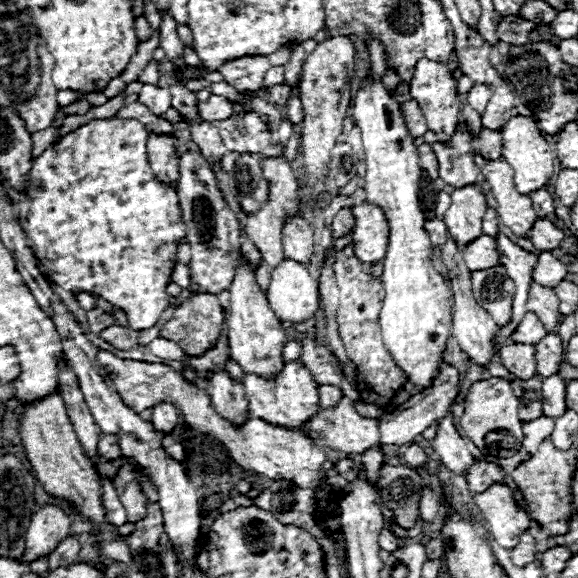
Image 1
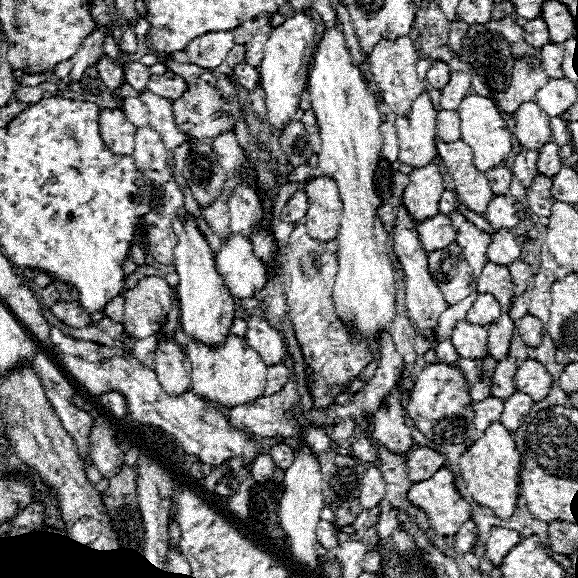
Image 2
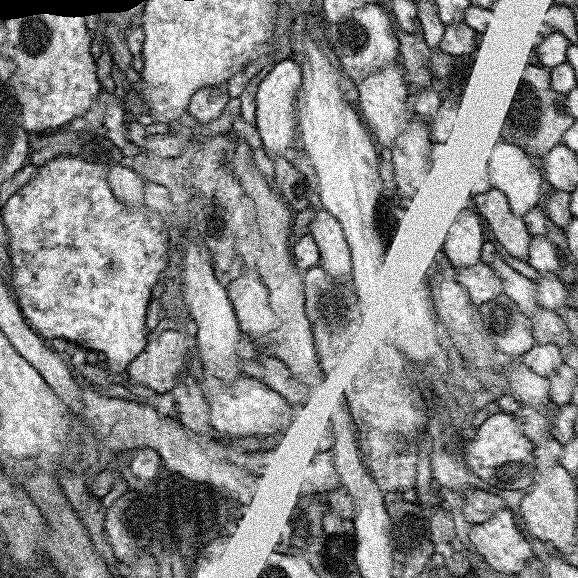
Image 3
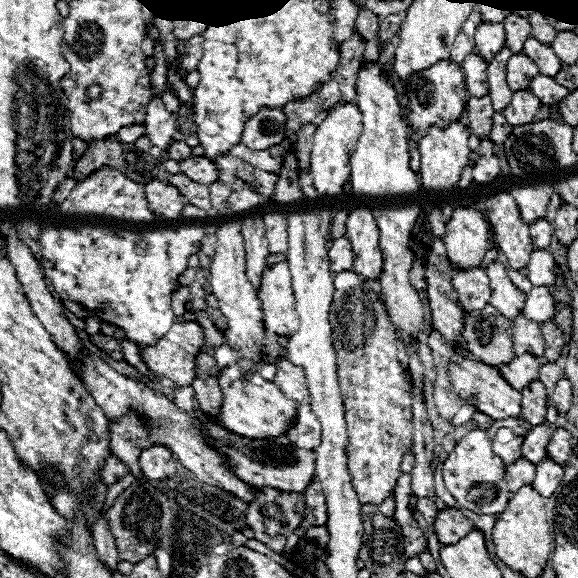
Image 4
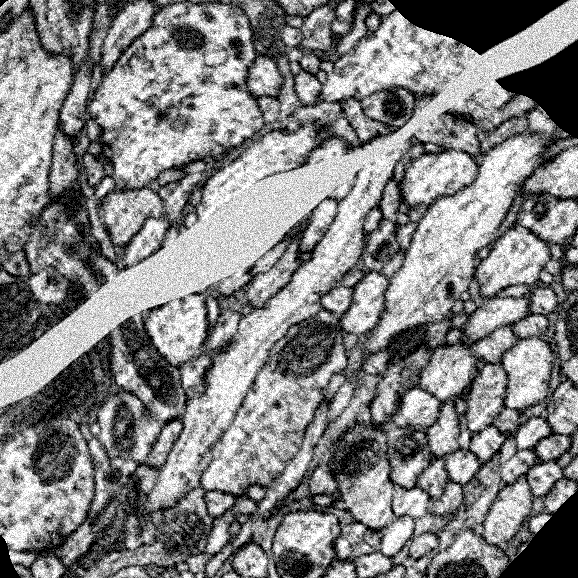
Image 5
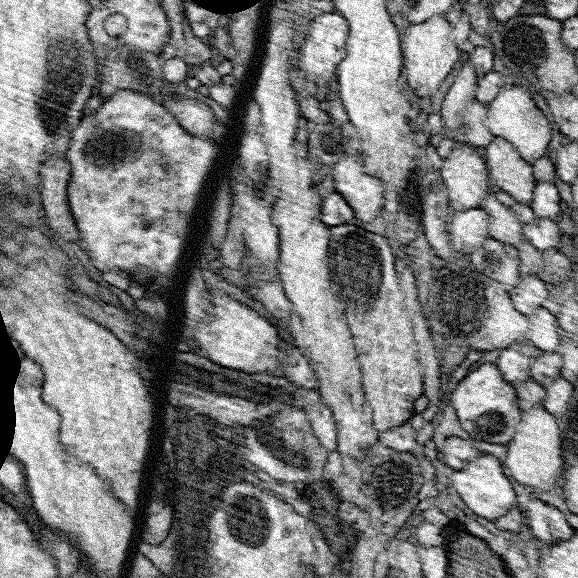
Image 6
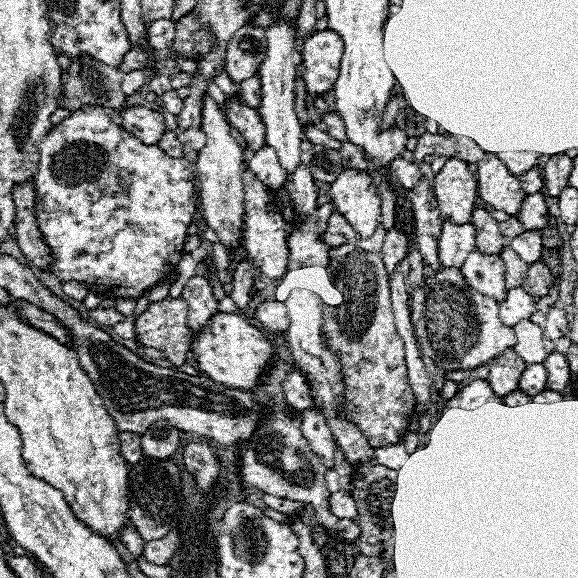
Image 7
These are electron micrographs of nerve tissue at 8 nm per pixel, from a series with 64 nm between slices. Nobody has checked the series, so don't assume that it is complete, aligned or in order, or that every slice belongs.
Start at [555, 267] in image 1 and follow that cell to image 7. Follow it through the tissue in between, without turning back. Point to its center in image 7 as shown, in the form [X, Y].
[529, 246]

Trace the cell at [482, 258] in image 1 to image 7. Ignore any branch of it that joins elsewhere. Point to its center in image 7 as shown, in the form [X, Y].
[456, 242]

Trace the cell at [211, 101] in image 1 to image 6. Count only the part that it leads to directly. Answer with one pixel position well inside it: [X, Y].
[224, 96]

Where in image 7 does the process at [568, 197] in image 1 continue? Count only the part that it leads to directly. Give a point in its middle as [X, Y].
[558, 170]

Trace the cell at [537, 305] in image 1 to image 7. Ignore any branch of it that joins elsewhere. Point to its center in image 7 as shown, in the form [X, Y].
[516, 272]

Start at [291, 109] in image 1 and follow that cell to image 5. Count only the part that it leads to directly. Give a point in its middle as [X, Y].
[374, 217]

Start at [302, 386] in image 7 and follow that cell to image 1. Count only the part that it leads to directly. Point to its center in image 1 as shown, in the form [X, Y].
[329, 395]

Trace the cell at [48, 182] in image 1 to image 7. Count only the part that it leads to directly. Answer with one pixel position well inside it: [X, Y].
[116, 213]

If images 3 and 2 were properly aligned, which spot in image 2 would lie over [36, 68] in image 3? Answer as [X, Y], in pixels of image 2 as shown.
[28, 2]

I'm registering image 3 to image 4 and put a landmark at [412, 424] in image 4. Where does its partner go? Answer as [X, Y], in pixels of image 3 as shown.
[425, 411]

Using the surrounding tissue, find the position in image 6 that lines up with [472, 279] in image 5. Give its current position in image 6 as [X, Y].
[417, 99]

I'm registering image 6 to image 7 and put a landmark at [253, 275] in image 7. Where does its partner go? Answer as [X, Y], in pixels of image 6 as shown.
[242, 252]

